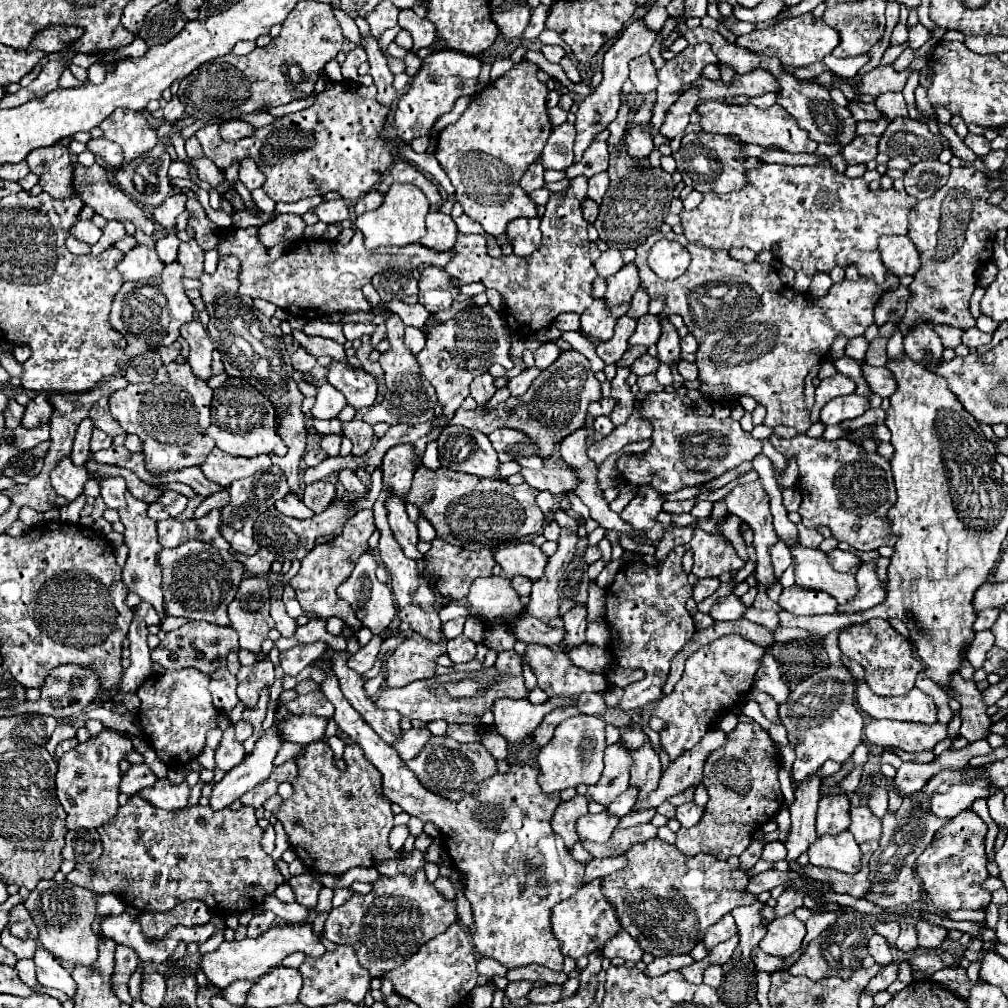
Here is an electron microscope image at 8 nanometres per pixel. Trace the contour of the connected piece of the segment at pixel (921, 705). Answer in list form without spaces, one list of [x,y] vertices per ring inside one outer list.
[[[858,682],[858,704],[860,708],[870,714],[872,718],[890,718],[890,720],[904,720],[904,722],[924,722],[934,724],[938,720],[938,708],[934,698],[924,694],[918,688],[912,688],[904,696],[884,698],[874,694],[864,682]]]

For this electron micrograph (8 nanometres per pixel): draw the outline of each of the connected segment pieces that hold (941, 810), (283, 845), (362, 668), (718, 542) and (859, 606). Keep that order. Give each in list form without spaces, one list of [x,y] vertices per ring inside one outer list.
[[[980,778],[970,786],[958,784],[958,786],[950,786],[946,794],[934,794],[930,798],[930,810],[938,818],[952,818],[962,810],[972,808],[972,802],[982,796],[988,796],[988,794],[986,794],[986,782]]]
[[[276,822],[276,824],[274,824],[274,830],[276,830],[276,848],[274,848],[274,852],[272,852],[272,858],[274,858],[274,862],[278,862],[280,856],[282,856],[282,852],[290,848],[290,842],[288,842],[288,836],[286,836],[286,832],[284,832],[282,822]]]
[[[372,636],[372,640],[370,640],[366,646],[362,646],[362,648],[350,658],[348,666],[350,666],[354,672],[358,672],[358,674],[366,674],[366,672],[374,666],[382,642],[384,642],[384,640],[382,640],[380,636]]]
[[[704,518],[704,520],[696,520],[694,524],[688,524],[688,528],[692,530],[692,540],[690,540],[690,548],[694,550],[694,568],[692,568],[692,574],[696,574],[698,578],[704,578],[704,576],[720,576],[724,572],[732,572],[732,570],[740,570],[744,566],[744,560],[734,552],[734,546],[732,542],[722,534],[722,524],[726,522],[726,518],[722,518],[718,524],[716,524],[716,532],[706,532],[698,526],[698,522],[706,522],[710,518]]]
[[[876,560],[864,562],[856,572],[856,580],[858,580],[858,594],[854,596],[852,602],[848,602],[844,606],[838,606],[838,612],[860,612],[860,610],[868,610],[876,604],[886,602],[888,588],[878,578]]]

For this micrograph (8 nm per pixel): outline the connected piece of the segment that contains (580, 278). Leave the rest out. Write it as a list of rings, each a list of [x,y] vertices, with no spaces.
[[[578,176],[572,180],[570,188],[564,192],[550,194],[546,202],[546,212],[542,216],[542,246],[530,256],[520,258],[516,254],[492,258],[486,252],[482,236],[464,236],[458,234],[456,256],[450,260],[450,266],[444,270],[458,284],[482,282],[486,288],[494,288],[504,296],[504,316],[512,330],[522,334],[534,334],[540,328],[552,324],[560,312],[582,314],[592,302],[592,284],[598,278],[594,264],[588,256],[588,222],[582,216],[580,202],[586,198],[588,178]]]

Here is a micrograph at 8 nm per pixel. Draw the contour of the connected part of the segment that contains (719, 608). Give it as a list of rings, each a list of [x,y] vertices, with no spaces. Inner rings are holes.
[[[730,594],[722,600],[718,600],[712,610],[710,610],[710,616],[714,620],[738,620],[744,616],[744,612],[748,610],[748,606],[742,602],[740,596],[736,594]]]

